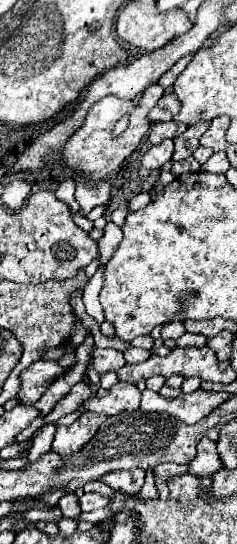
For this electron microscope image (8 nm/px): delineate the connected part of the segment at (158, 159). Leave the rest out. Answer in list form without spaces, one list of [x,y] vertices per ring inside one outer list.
[[[165,139],[165,141],[159,143],[159,145],[153,145],[153,147],[143,155],[143,159],[141,159],[139,177],[141,177],[141,179],[147,179],[153,169],[161,169],[167,161],[171,161],[171,155],[173,155],[173,141],[171,141],[171,139]]]

